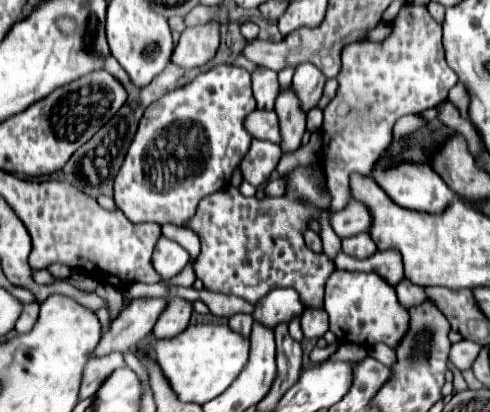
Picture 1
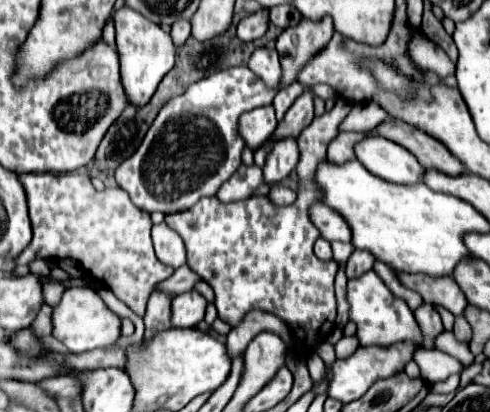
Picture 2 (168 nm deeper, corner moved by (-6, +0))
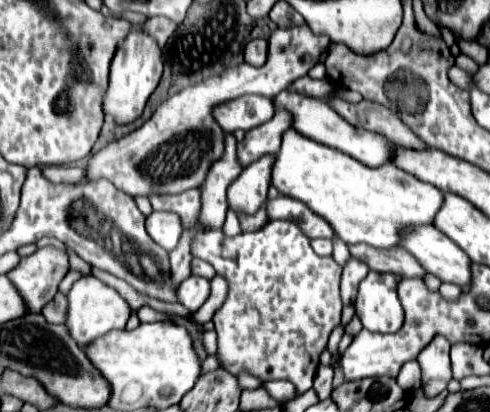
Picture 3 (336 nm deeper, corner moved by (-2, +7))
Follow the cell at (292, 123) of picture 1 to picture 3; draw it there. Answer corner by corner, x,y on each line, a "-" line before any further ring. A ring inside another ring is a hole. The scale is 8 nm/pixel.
264,154
250,166
228,188
228,204
234,212
256,212
264,202
272,180
272,166
276,162
274,154

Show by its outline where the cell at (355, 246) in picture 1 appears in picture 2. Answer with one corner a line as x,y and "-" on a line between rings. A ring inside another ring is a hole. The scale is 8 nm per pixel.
356,249
356,251
352,253
352,257
348,259
348,263
346,263
346,277
348,277
348,279
356,279
358,275
370,271
372,265
374,265
374,261
376,261
376,259
374,259
368,251

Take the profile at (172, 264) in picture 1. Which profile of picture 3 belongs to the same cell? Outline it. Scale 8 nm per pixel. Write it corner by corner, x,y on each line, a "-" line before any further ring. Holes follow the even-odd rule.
152,212
146,218
146,232
158,246
162,246
166,252
172,252
180,242
182,224
176,214

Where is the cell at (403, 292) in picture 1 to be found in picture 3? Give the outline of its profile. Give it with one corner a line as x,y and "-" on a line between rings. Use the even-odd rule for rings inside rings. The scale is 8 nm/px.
434,336
432,342
418,354
422,368
422,386
426,396
438,396
452,380
450,372
450,342
444,336

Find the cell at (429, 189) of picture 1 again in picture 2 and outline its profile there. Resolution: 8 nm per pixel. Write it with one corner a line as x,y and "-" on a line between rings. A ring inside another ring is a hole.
364,137
354,145
354,155
370,173
390,183
412,185
424,173
424,167
410,151
384,137

